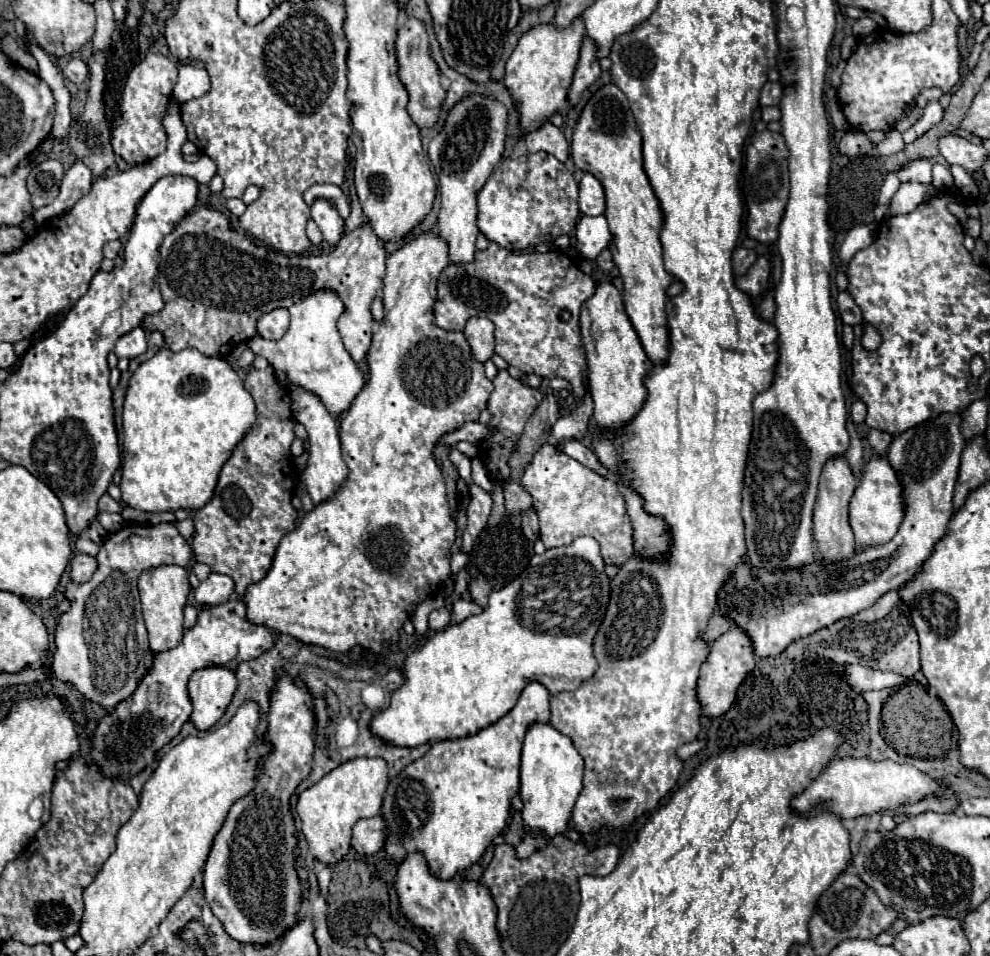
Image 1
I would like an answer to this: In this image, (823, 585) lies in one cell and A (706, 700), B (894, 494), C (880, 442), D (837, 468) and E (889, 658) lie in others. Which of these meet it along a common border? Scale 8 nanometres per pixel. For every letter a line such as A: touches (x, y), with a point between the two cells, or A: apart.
A: touches (747, 637)
B: touches (903, 501)
C: touches (890, 445)
D: touches (836, 559)
E: touches (838, 620)

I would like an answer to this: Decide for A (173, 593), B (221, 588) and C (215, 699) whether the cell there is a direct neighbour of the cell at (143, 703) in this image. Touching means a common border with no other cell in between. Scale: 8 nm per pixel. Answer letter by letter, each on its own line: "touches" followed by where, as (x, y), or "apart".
A: touches (173, 646)
B: touches (218, 604)
C: touches (188, 681)

